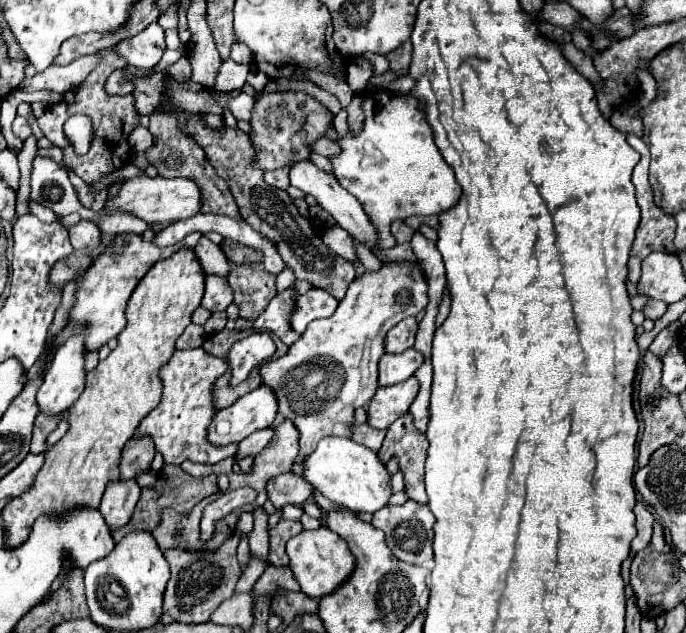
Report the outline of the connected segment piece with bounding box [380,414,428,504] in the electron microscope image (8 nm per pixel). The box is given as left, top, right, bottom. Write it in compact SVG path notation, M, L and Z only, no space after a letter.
M404 414L388 428L384 444L380 448L384 462L388 462L392 456L398 456L400 470L404 472L404 490L412 500L418 500L420 504L428 502L428 496L424 492L426 448L426 434L416 430L410 414Z

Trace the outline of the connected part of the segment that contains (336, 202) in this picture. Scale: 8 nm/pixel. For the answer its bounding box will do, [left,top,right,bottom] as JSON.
[288,160,376,248]

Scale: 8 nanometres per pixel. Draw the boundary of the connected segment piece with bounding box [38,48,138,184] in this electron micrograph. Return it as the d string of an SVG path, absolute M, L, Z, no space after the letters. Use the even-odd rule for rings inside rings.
M102 50L102 56L104 60L90 72L90 76L74 90L66 92L64 94L64 100L60 104L52 104L46 108L46 112L38 118L38 126L42 128L44 136L56 144L58 148L64 150L64 162L70 170L74 170L84 182L94 182L94 180L100 180L106 172L114 172L124 160L120 160L122 156L118 156L118 148L124 148L124 140L128 136L128 132L138 124L136 120L136 110L134 110L134 98L132 96L118 96L111 95L104 90L104 82L106 78L110 76L110 72L114 72L116 68L122 68L126 66L126 62L118 56L114 56L108 50ZM74 114L86 114L90 116L92 120L92 130L94 130L94 138L92 138L92 144L90 144L90 152L86 156L78 156L72 148L72 144L68 142L62 126L66 124L66 120Z

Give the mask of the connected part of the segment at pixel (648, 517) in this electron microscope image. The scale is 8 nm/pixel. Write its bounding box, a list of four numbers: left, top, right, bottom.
[632,502,654,552]

